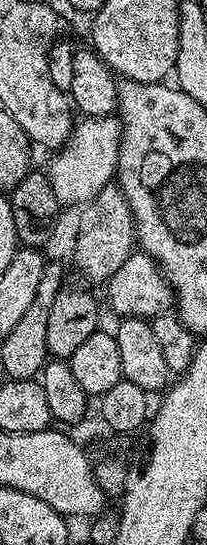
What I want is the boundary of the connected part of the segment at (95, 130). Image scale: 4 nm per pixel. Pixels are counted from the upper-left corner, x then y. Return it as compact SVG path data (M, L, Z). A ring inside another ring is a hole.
M115 116L84 117L74 123L67 142L54 151L55 159L52 160L51 167L46 167L45 170L59 203L64 207L82 207L92 202L97 192L101 192L101 188L112 185L119 168L119 145L122 135L123 126Z

